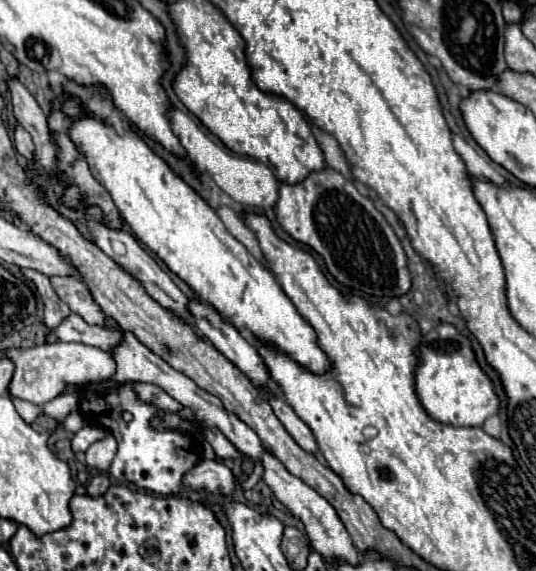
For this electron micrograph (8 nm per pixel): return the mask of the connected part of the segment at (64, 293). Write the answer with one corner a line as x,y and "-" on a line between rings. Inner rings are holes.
49,277
55,293
63,303
69,305
69,309
77,315
81,315
91,325
103,325
105,313
99,309
99,305
93,301
89,289
85,283
77,277

